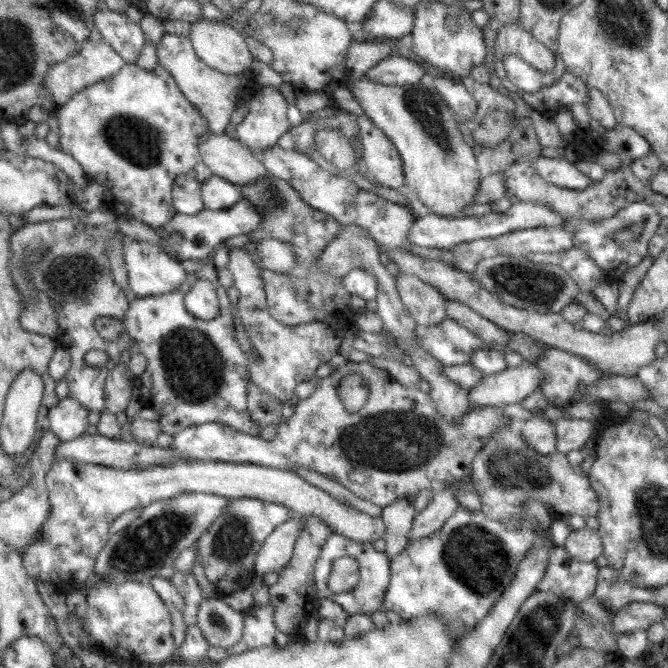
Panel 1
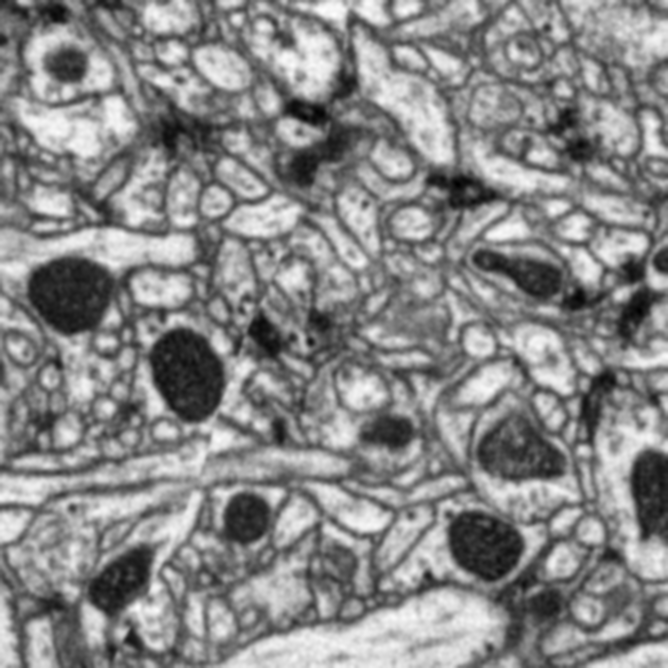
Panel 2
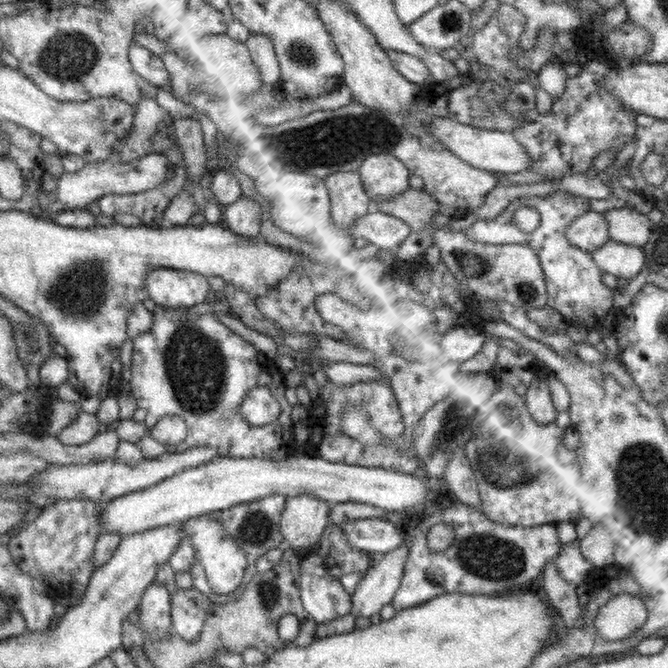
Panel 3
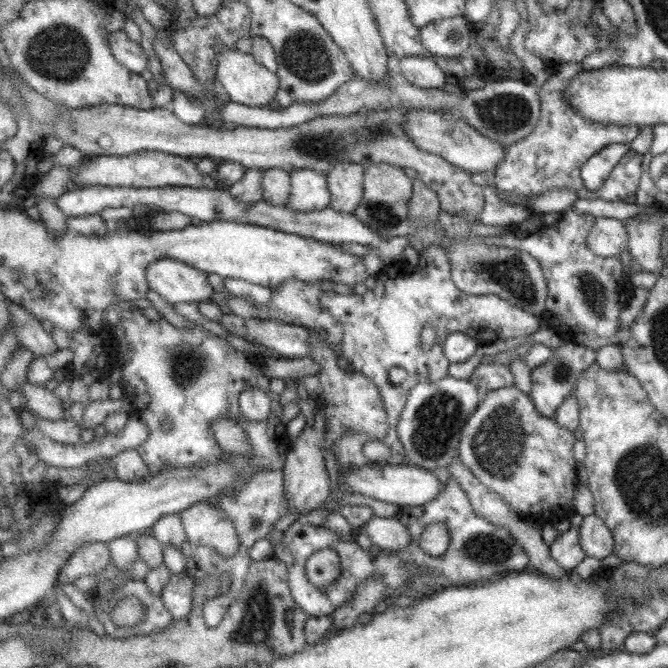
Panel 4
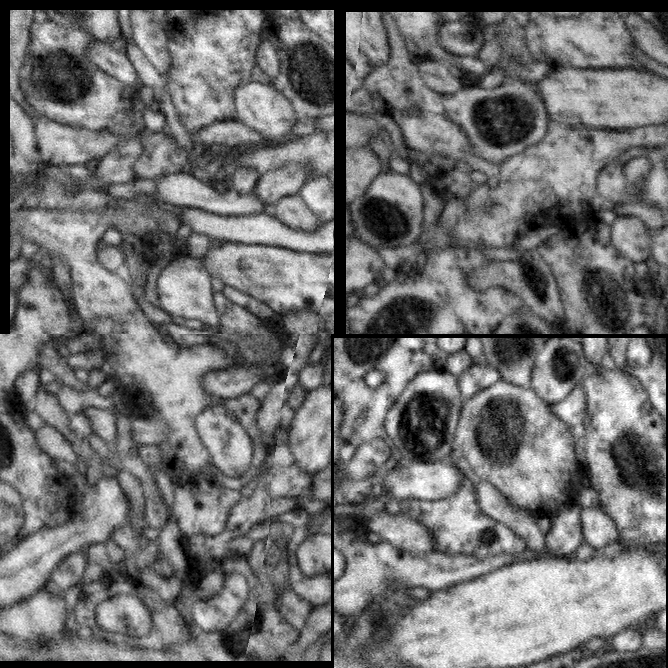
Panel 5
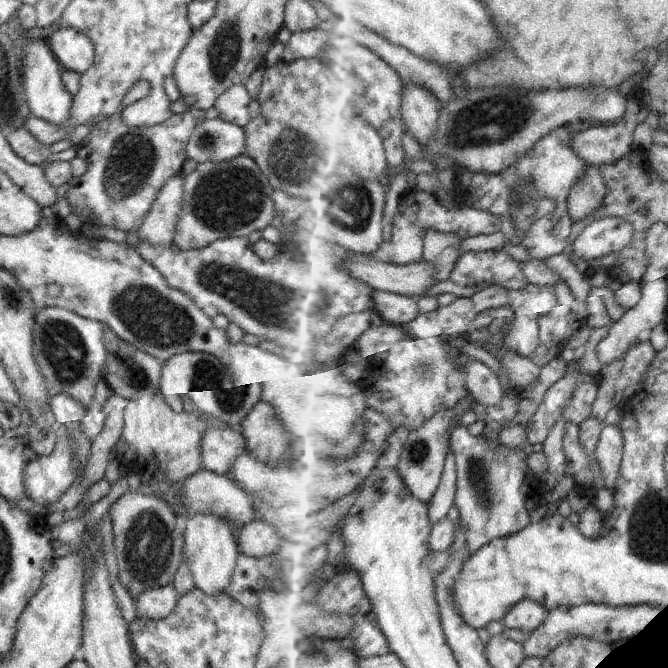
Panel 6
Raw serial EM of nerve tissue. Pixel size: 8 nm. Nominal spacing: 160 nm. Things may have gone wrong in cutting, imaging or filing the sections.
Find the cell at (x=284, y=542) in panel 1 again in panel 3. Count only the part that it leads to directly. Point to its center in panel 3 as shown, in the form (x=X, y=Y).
(x=304, y=518)

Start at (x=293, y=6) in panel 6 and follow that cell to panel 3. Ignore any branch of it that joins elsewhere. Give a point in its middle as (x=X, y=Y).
(x=596, y=546)

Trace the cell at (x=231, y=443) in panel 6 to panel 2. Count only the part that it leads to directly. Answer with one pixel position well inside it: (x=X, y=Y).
(x=278, y=216)

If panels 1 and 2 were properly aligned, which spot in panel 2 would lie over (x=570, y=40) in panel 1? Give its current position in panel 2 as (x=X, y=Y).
(x=574, y=29)

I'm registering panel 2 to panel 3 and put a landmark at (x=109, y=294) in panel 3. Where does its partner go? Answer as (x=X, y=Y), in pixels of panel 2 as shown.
(x=100, y=300)

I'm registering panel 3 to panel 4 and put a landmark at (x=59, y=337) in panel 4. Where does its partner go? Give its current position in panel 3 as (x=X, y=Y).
(x=64, y=342)

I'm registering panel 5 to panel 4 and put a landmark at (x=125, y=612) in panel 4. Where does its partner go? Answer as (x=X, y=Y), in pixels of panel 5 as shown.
(x=121, y=614)

